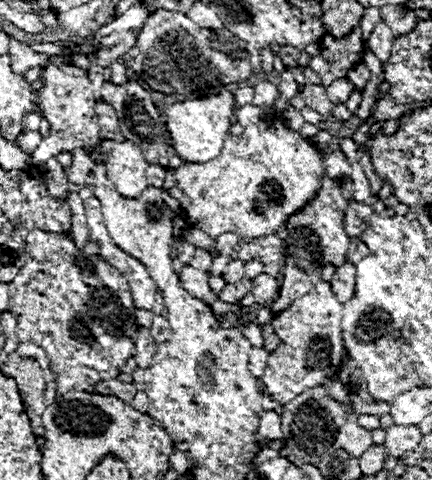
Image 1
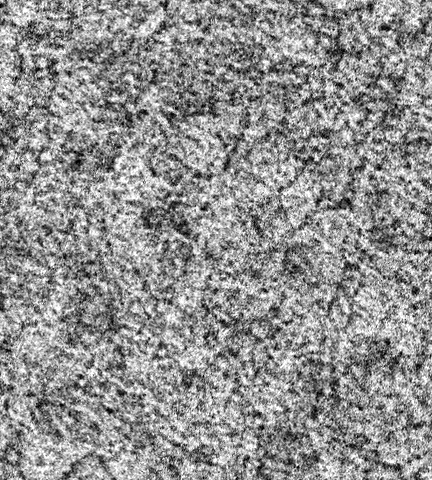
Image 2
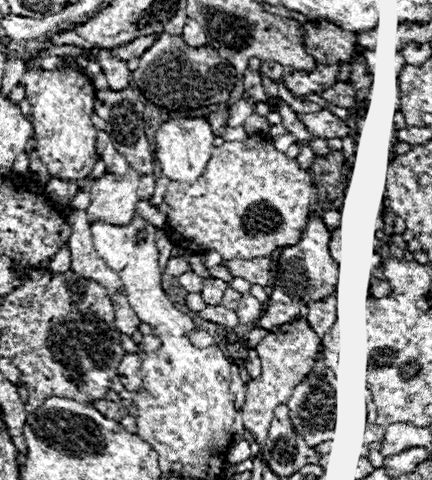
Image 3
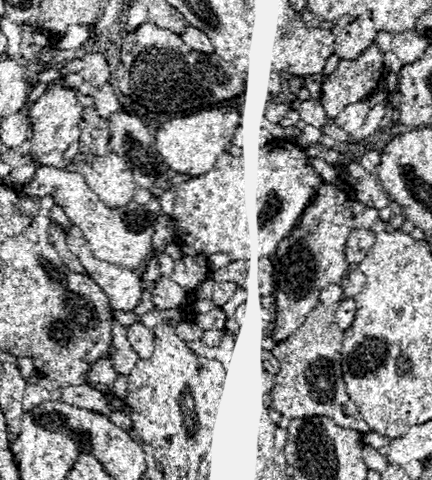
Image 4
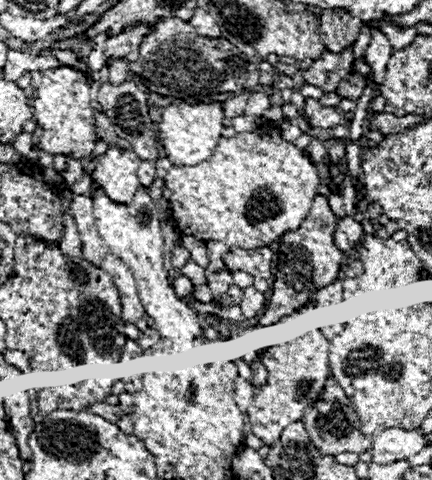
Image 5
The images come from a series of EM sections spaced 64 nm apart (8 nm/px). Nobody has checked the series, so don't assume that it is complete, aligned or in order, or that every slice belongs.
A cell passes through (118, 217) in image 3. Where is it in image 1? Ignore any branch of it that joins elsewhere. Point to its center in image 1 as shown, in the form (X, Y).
(127, 165)

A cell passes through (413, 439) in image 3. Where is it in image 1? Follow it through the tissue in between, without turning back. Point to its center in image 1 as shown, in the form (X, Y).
(410, 409)

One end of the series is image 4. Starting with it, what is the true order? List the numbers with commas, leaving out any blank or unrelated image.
4, 2, 1, 5, 3

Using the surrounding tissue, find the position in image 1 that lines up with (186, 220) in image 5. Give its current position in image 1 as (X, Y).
(197, 217)

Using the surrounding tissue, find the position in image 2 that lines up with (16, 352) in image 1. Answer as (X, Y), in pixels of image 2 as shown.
(4, 351)

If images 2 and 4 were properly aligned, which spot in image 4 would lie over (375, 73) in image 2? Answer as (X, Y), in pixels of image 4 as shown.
(372, 73)

